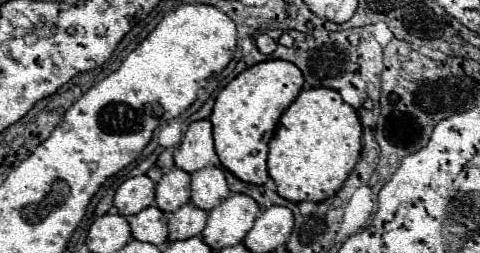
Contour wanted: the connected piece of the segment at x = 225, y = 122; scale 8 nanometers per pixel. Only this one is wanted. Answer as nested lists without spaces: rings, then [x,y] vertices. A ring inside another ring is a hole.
[[[267,60],[241,72],[233,82],[229,82],[229,86],[219,92],[209,120],[213,124],[215,152],[231,174],[249,184],[267,182],[267,144],[277,128],[281,114],[299,96],[301,88],[303,76],[295,64],[285,60]]]

